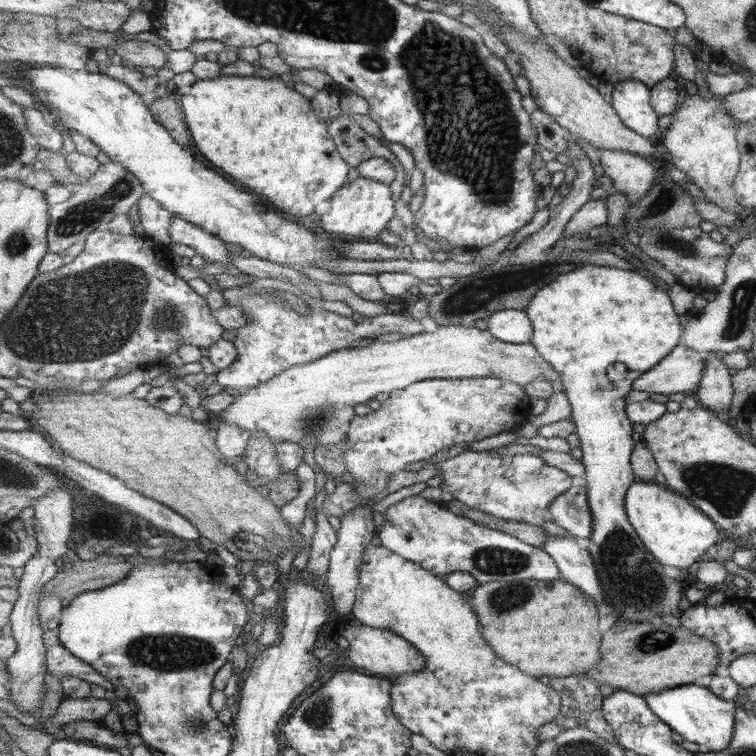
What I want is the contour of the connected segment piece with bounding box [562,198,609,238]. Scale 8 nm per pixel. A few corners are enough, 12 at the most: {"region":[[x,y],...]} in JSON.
{"region":[[607,198],[589,200],[567,223],[562,238],[607,224]]}

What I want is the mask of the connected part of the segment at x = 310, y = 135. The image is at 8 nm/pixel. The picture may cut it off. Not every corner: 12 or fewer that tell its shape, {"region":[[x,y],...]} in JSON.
{"region":[[286,77],[197,80],[207,160],[286,216],[351,165]]}

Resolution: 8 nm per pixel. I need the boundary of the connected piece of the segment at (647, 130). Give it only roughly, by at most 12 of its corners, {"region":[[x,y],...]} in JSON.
{"region":[[636,80],[614,83],[613,104],[625,125],[659,140],[661,114],[652,88]]}

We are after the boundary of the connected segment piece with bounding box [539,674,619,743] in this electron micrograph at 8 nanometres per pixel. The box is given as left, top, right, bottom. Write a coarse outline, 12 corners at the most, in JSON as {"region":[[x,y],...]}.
{"region":[[539,676],[562,694],[555,723],[619,743],[595,680]]}

